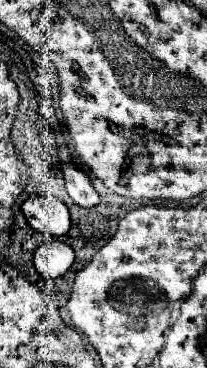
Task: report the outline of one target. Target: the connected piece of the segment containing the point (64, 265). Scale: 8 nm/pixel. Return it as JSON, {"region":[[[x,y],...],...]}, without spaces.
{"region":[[[51,240],[35,252],[33,264],[43,278],[55,280],[71,268],[73,260],[75,260],[75,254],[69,244],[59,242],[59,240]]]}

